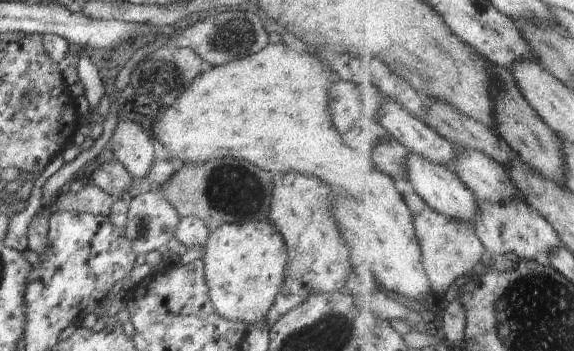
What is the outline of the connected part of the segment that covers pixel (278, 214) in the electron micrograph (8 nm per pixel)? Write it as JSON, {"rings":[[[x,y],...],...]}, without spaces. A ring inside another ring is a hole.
{"rings":[[[297,172],[287,174],[281,184],[273,184],[273,202],[271,202],[271,214],[269,214],[269,222],[281,234],[283,238],[286,252],[288,255],[288,264],[285,270],[285,279],[282,290],[279,292],[273,306],[265,318],[267,328],[271,328],[283,314],[289,310],[295,309],[303,304],[309,296],[318,293],[335,293],[345,291],[348,277],[352,271],[350,262],[350,251],[346,243],[342,240],[342,236],[333,222],[332,211],[329,212],[333,202],[329,202],[333,194],[333,190],[325,184],[321,184],[317,178],[309,178],[309,176],[301,176]]]}

